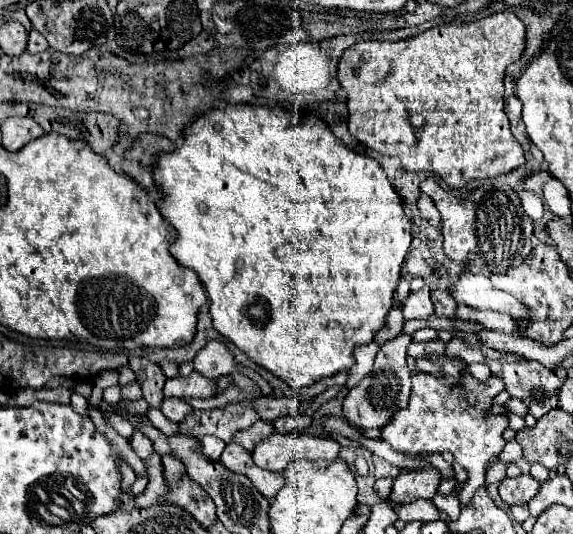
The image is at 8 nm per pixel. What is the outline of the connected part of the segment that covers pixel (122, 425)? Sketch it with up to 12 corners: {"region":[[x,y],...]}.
{"region":[[104,411],[105,421],[118,434],[131,439],[134,428],[113,411]]}

